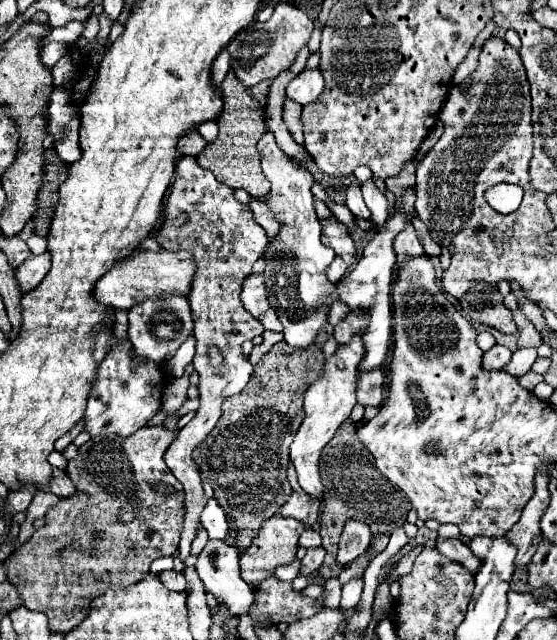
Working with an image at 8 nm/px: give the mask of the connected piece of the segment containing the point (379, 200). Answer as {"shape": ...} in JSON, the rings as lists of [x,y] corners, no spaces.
{"shape":[[[369,179],[367,183],[361,185],[361,191],[363,191],[363,199],[371,211],[371,221],[375,223],[385,223],[387,219],[387,199],[383,195],[383,191]]]}

